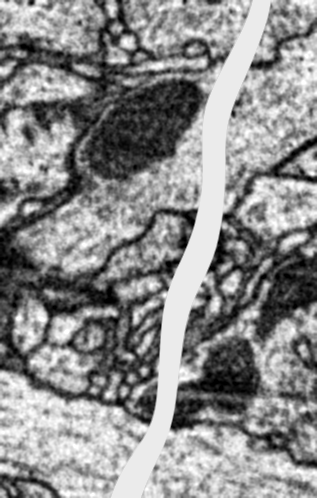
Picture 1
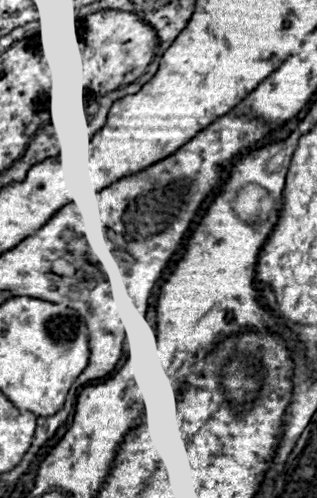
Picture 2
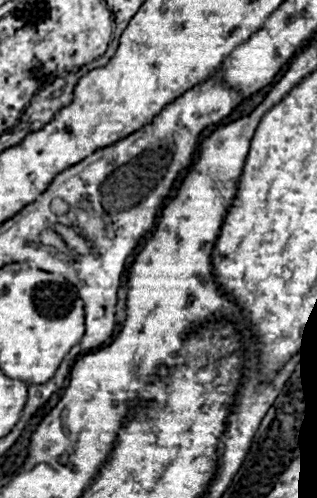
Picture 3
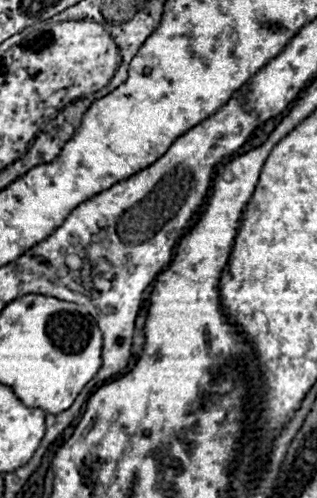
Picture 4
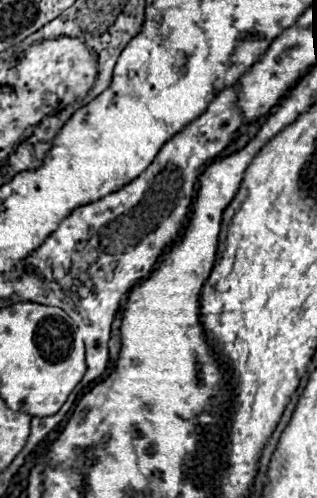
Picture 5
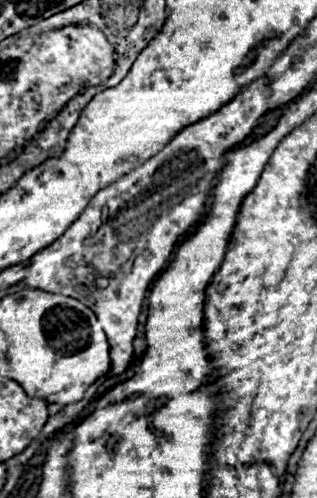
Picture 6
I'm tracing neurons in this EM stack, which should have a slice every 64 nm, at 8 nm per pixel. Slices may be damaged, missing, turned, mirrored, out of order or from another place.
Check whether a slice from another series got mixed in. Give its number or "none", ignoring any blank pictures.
1

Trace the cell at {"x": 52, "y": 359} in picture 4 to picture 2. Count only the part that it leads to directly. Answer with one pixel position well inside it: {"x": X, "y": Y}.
{"x": 33, "y": 351}

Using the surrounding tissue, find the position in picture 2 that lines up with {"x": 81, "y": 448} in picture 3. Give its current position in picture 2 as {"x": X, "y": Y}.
{"x": 82, "y": 480}

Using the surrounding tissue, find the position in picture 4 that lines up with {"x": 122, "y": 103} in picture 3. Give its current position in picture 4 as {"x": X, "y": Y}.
{"x": 136, "y": 136}

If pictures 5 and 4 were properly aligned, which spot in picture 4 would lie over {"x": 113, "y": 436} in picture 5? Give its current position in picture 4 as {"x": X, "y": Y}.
{"x": 125, "y": 434}

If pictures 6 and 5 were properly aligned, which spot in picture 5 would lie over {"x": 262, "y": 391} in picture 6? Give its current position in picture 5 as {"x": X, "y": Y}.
{"x": 245, "y": 390}

